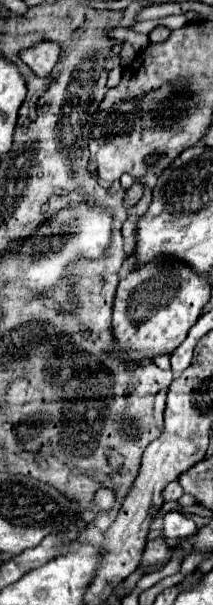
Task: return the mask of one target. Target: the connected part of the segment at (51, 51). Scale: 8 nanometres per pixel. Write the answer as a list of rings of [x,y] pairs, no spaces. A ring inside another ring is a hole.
[[[42,41],[36,47],[30,47],[20,53],[22,61],[38,75],[38,77],[48,77],[52,67],[60,59],[60,43],[56,41]]]

